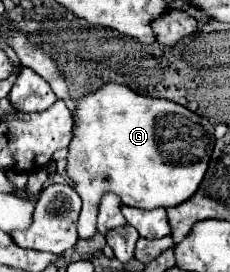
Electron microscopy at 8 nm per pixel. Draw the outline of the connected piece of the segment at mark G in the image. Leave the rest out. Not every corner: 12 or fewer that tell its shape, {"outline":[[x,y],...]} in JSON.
{"outline":[[106,83],[76,101],[78,237],[102,189],[138,209],[188,201],[214,125]]}

